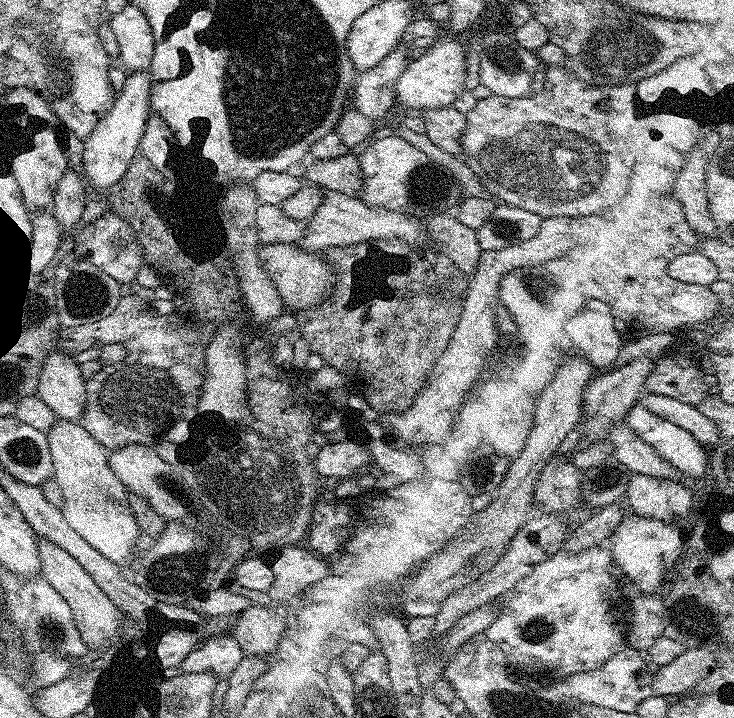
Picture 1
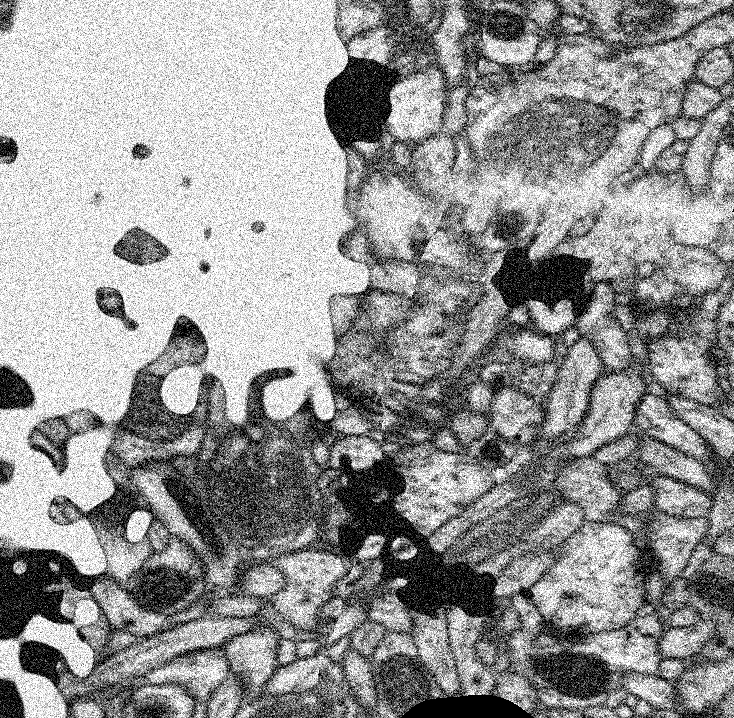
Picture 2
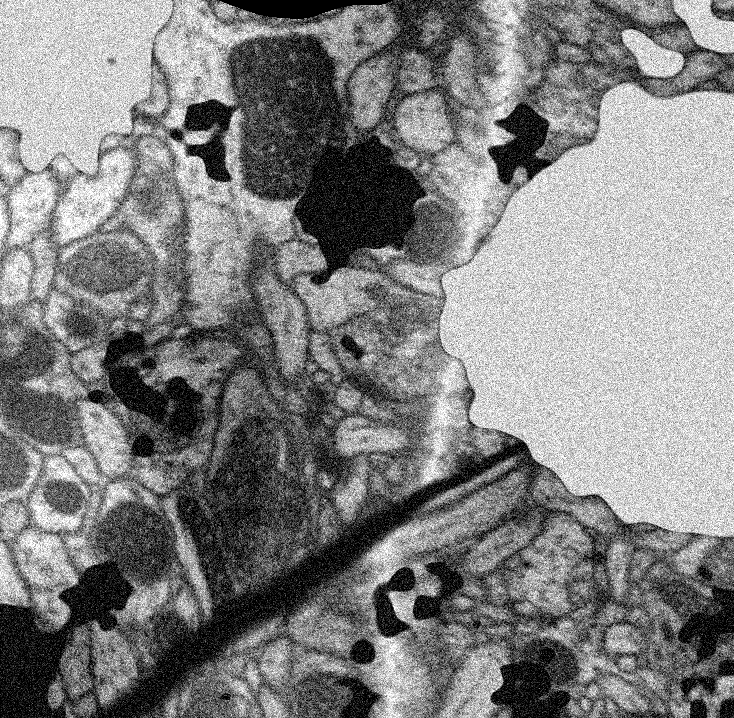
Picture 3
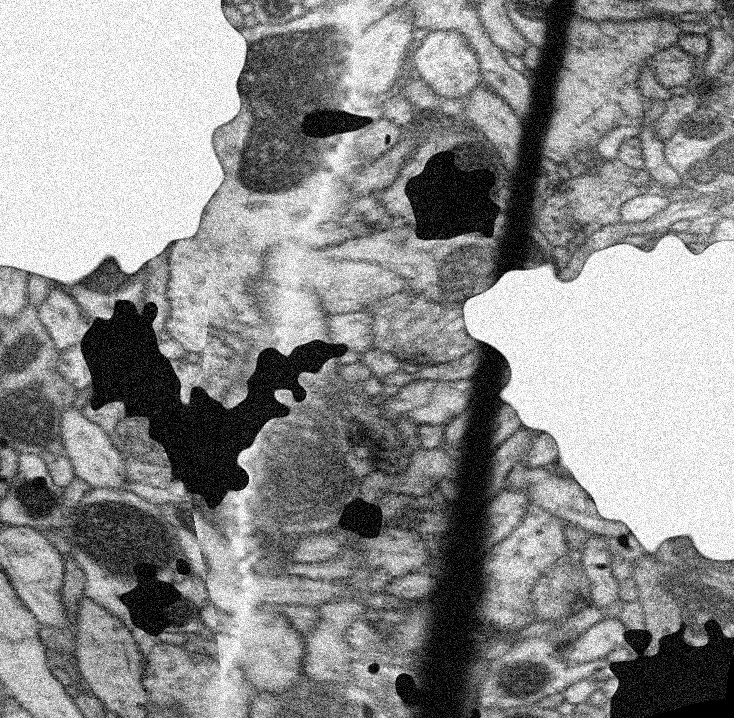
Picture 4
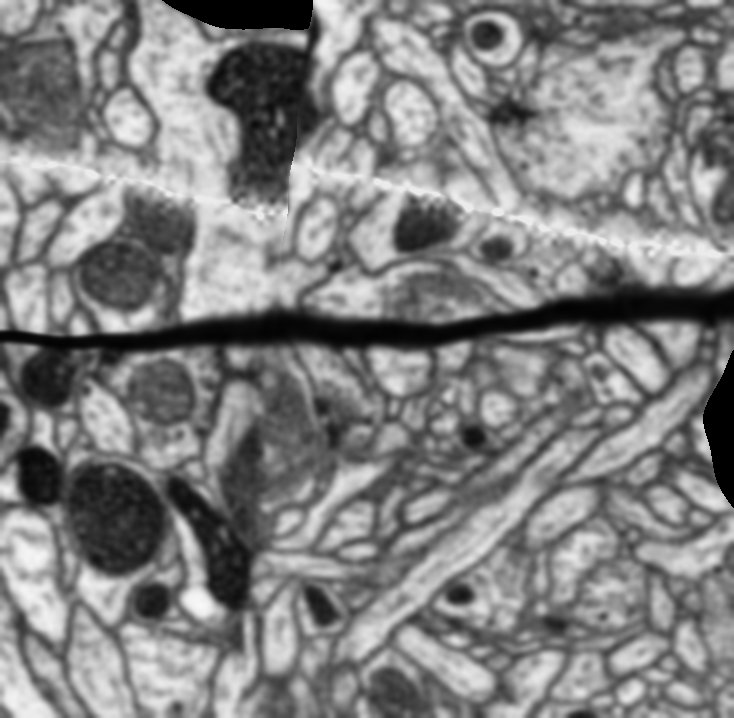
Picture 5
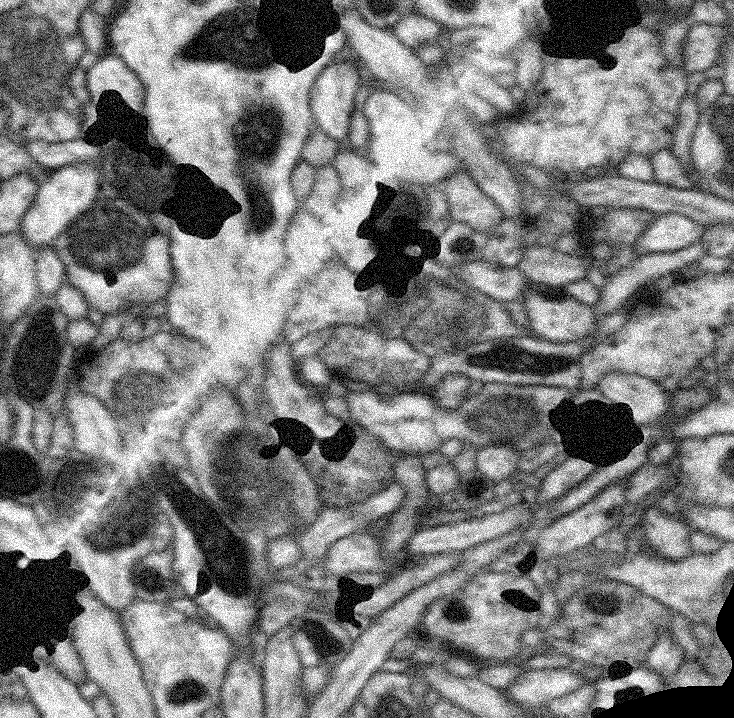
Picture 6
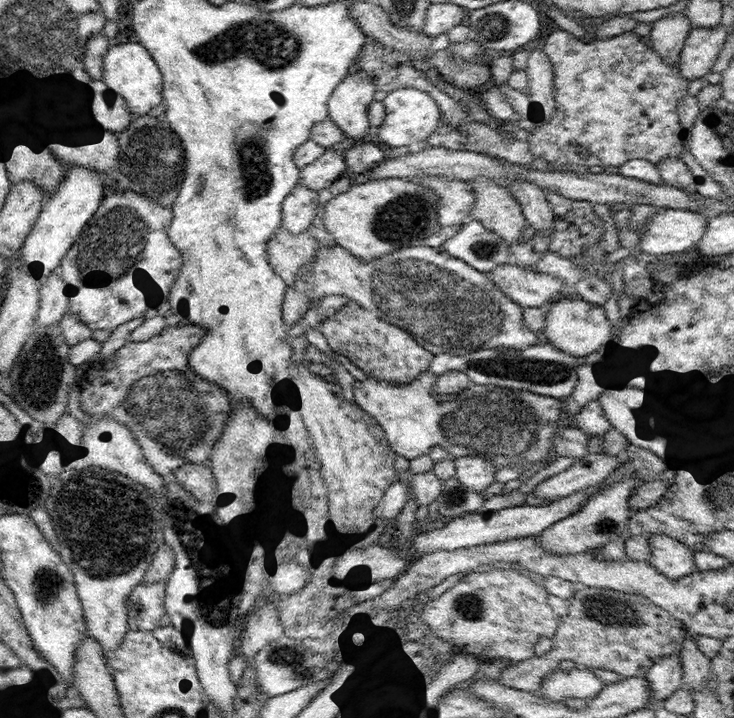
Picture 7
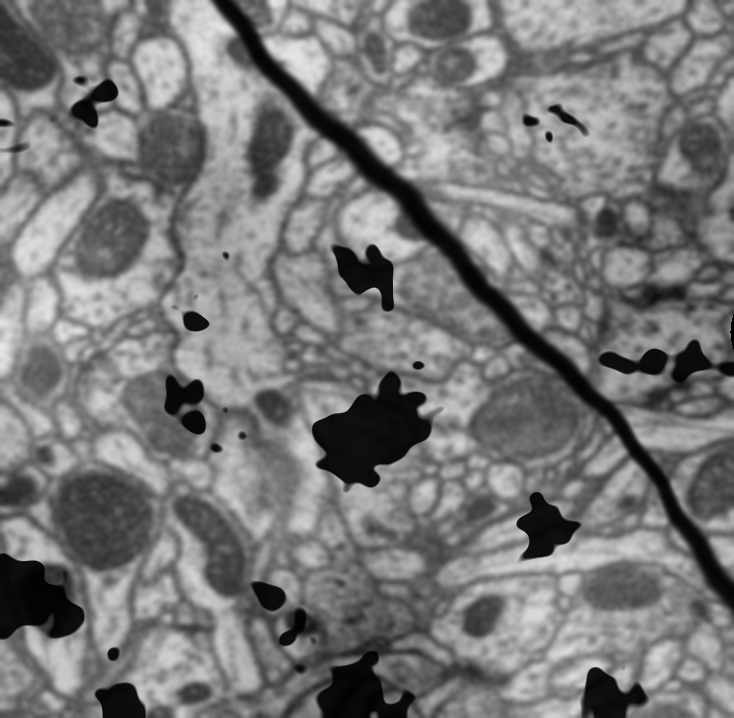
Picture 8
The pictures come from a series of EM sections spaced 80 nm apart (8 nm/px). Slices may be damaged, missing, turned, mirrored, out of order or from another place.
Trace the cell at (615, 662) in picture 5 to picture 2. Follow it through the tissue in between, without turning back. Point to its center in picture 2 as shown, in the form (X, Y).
(677, 643)

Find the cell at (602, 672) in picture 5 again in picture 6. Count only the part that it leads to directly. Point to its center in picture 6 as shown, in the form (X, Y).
(575, 707)

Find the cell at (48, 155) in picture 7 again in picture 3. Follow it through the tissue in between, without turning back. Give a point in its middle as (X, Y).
(9, 152)

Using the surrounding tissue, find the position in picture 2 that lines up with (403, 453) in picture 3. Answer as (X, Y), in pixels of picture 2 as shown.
(416, 430)

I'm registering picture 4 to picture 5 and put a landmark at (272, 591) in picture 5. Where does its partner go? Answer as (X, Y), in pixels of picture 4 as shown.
(308, 615)

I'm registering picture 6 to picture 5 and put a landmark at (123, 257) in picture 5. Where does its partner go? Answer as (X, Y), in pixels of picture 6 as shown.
(110, 221)

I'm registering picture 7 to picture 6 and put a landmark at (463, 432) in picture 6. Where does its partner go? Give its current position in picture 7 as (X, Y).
(450, 435)

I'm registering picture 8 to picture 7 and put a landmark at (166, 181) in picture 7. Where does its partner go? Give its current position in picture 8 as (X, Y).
(175, 177)

